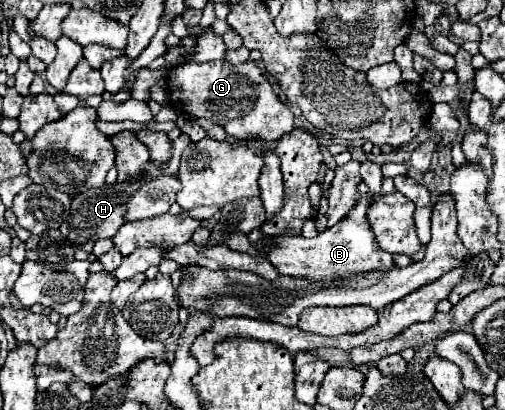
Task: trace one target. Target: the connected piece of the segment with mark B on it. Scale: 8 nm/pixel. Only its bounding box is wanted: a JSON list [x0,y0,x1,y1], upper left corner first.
[270,193,394,281]

